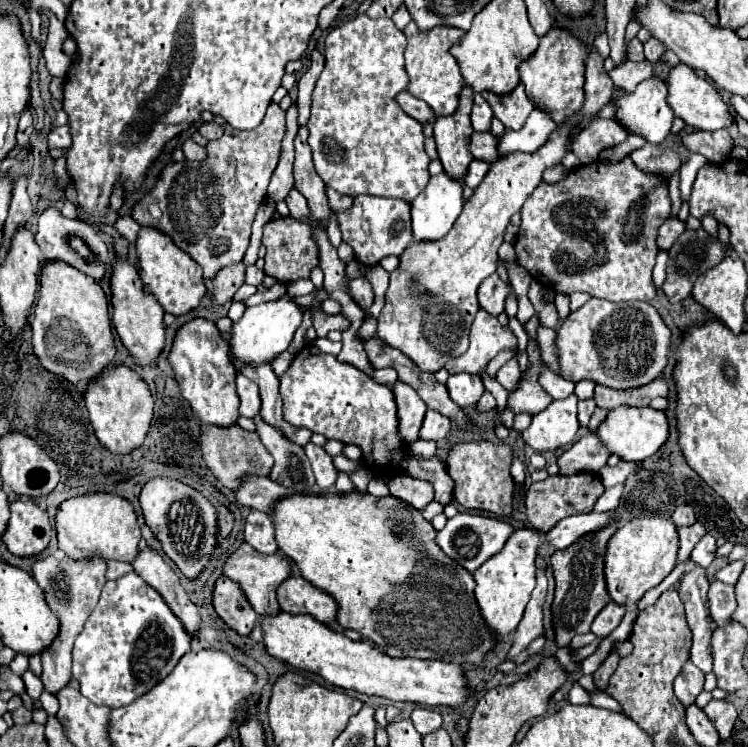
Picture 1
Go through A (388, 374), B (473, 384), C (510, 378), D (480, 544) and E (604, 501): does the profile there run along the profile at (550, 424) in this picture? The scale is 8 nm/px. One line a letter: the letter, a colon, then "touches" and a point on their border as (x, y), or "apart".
A: apart
B: apart
C: apart
D: apart
E: apart

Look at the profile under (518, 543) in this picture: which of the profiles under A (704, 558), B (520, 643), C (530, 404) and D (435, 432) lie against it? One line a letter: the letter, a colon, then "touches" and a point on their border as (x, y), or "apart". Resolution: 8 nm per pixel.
A: apart
B: touches (528, 601)
C: apart
D: apart

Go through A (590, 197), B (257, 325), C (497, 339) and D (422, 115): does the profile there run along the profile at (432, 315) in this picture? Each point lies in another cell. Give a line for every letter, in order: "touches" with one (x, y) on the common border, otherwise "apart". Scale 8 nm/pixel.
A: touches (528, 197)
B: apart
C: touches (468, 340)
D: apart

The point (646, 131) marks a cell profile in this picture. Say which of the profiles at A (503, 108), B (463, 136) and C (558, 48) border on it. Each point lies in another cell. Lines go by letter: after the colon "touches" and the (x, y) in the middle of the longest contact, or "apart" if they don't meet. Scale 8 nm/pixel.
A: apart
B: apart
C: apart

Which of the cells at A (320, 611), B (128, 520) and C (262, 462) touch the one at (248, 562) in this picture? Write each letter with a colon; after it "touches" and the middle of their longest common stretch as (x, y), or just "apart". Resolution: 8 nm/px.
A: touches (276, 594)
B: apart
C: apart

